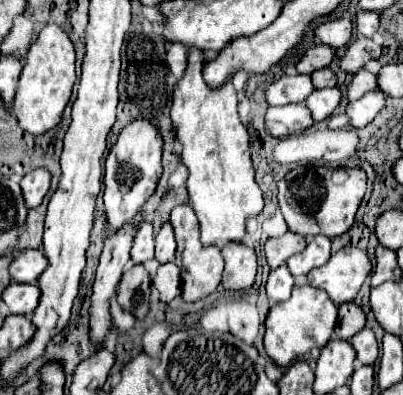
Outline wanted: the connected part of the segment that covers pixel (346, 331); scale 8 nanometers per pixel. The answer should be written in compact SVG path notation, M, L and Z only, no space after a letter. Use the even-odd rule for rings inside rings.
M343 303L339 307L339 323L337 323L337 335L343 341L351 341L355 333L359 333L365 327L365 313L355 303Z

